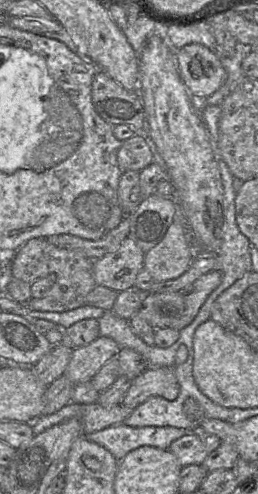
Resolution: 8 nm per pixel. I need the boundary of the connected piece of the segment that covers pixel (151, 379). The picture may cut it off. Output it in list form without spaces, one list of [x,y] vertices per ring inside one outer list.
[[[148,367],[133,379],[122,404],[132,410],[152,396],[174,400],[179,394],[179,384],[169,367]]]

